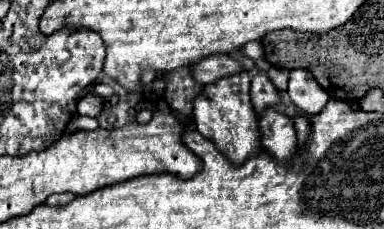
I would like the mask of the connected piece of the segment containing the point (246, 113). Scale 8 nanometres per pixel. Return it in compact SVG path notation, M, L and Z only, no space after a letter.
M241 70L241 74L235 74L233 78L223 78L221 82L205 86L193 102L193 118L197 130L205 138L213 140L217 148L233 164L243 164L251 154L257 154L257 150L261 150L257 132L257 114L249 98L249 84L251 84L249 72Z

